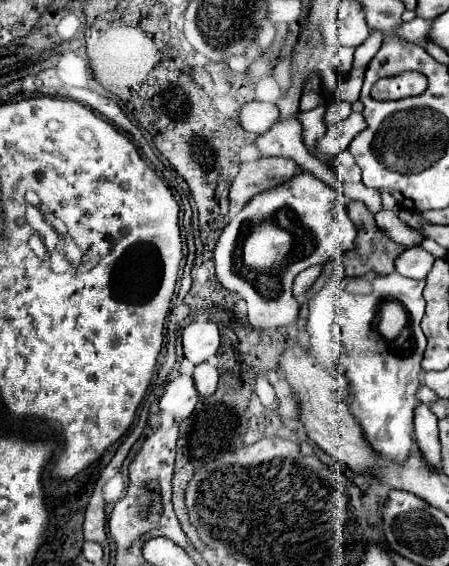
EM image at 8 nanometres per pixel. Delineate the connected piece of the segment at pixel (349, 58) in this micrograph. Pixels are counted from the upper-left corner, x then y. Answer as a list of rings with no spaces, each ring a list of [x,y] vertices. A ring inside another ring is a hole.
[[[340,47],[337,56],[340,60],[339,72],[347,73],[351,70],[355,48]]]

